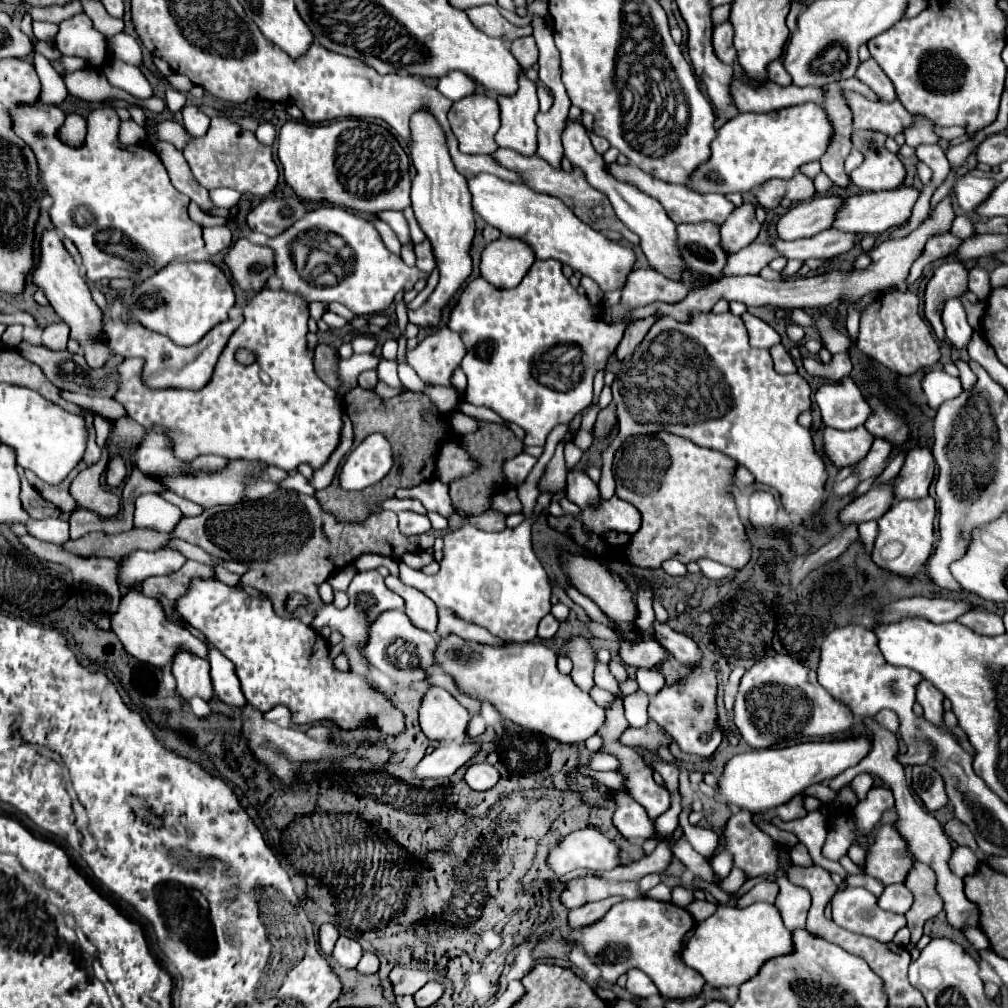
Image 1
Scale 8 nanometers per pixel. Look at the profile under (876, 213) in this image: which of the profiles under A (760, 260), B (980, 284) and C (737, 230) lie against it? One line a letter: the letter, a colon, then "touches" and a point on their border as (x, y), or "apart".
A: apart
B: apart
C: apart

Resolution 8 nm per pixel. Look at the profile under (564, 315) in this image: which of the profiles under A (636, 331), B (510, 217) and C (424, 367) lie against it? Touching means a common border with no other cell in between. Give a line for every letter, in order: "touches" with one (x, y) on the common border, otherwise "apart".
A: touches (621, 338)
B: touches (551, 258)
C: touches (460, 340)

